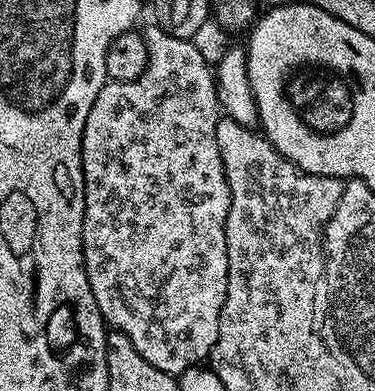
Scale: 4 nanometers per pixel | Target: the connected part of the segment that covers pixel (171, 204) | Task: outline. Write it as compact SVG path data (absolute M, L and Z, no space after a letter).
M151 23L148 29L142 30L143 40L147 46L147 69L136 81L108 80L103 90L85 119L83 132L83 194L85 211L83 212L83 266L97 299L99 313L111 329L129 335L129 343L137 347L141 359L153 363L157 371L172 375L183 373L186 369L198 366L210 358L217 343L221 327L221 307L225 307L225 295L229 283L229 255L225 247L225 223L229 215L229 183L225 179L225 167L221 163L221 151L217 151L217 123L221 116L219 96L215 90L215 74L212 66L201 59L201 51L193 42L177 39L169 35L158 24Z

